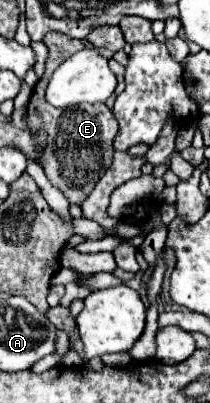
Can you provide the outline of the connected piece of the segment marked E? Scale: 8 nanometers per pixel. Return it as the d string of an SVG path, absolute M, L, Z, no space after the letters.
M52 32L42 40L50 54L46 60L46 70L42 78L36 82L30 102L28 102L28 126L36 132L46 132L46 146L38 150L38 164L44 168L48 180L52 186L56 186L72 204L82 204L84 198L92 192L96 186L96 180L104 176L104 172L112 164L112 142L118 132L116 118L106 108L106 104L80 104L76 108L56 108L46 102L44 90L48 86L50 76L54 70L72 54L82 50L82 42L76 38L70 38L66 34Z

